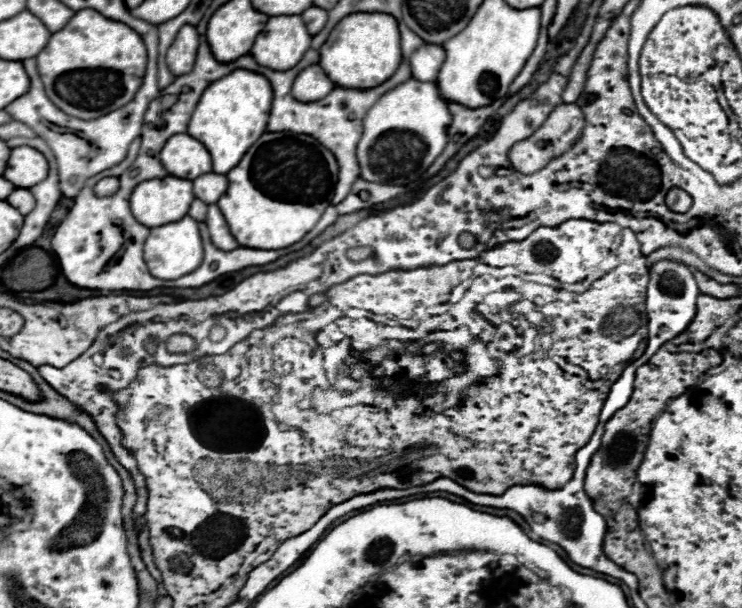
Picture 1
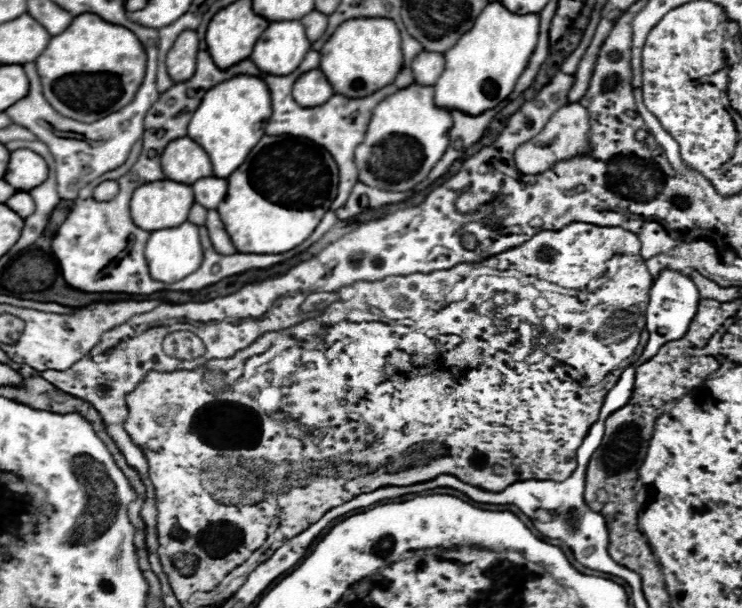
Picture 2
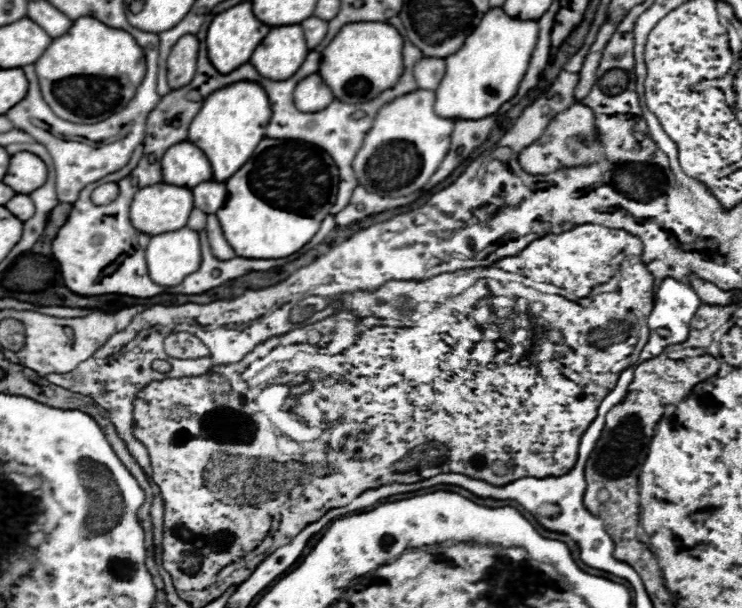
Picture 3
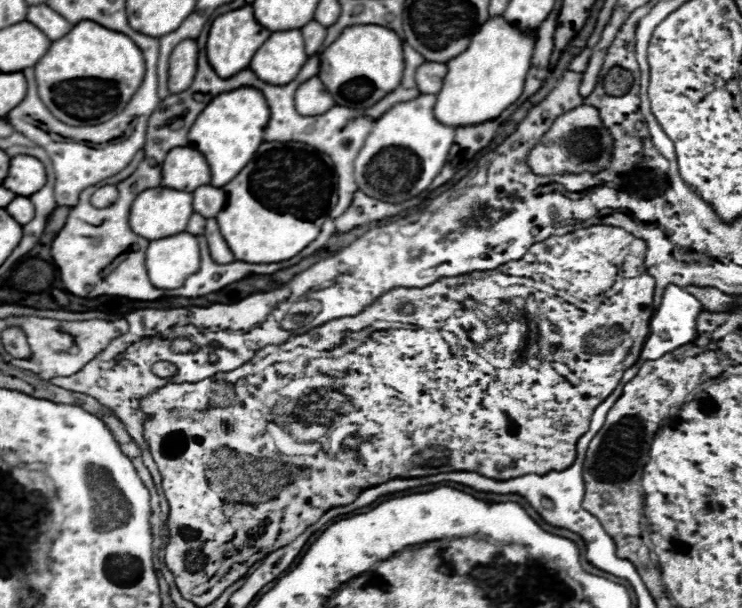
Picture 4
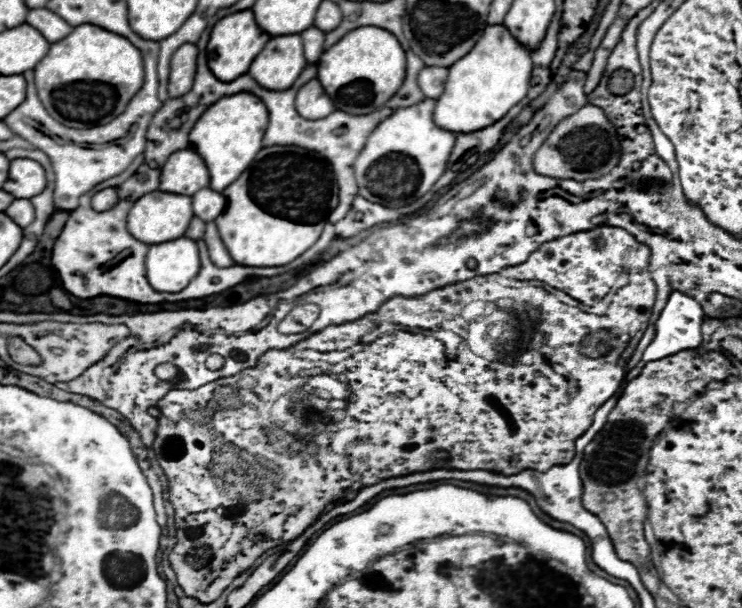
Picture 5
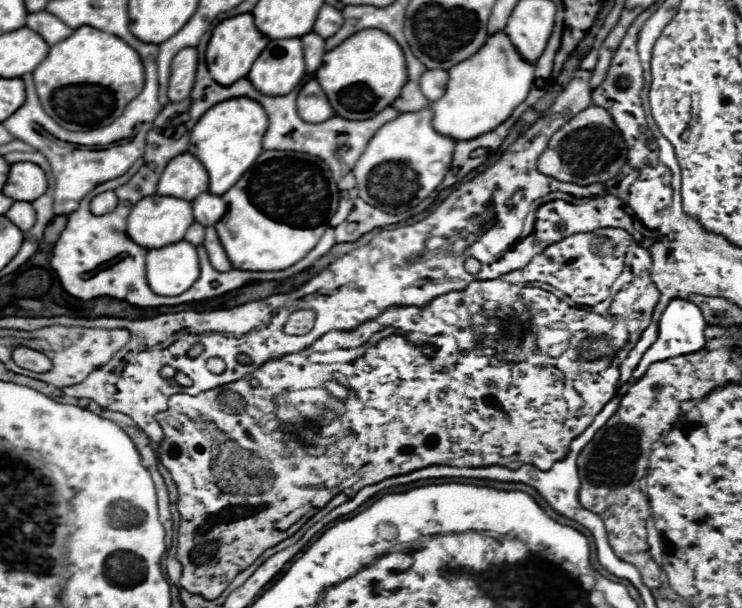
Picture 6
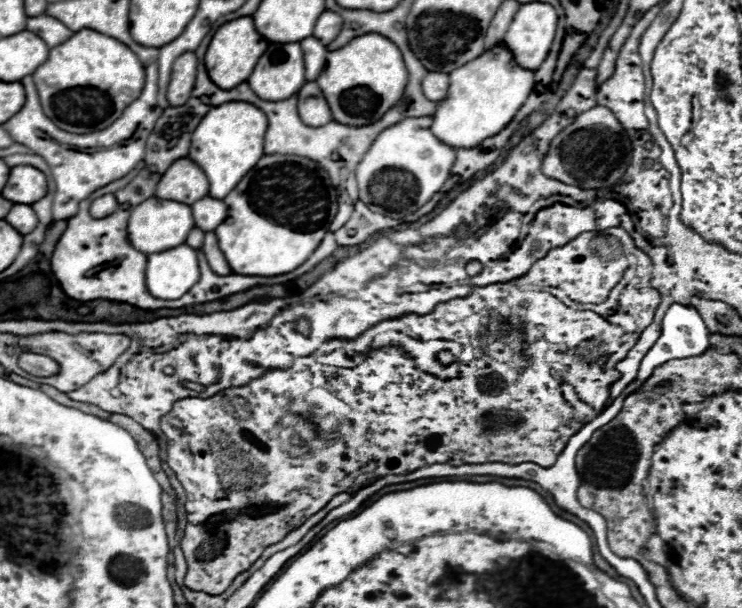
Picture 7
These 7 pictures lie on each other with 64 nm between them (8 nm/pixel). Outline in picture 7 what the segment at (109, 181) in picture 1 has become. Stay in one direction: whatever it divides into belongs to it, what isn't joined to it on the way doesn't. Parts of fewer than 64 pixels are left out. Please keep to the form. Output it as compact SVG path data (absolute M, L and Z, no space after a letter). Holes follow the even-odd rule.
M106 194L106 196L96 198L96 200L90 204L90 214L92 214L94 218L104 218L104 216L112 214L116 208L118 208L118 200L114 198L114 194Z

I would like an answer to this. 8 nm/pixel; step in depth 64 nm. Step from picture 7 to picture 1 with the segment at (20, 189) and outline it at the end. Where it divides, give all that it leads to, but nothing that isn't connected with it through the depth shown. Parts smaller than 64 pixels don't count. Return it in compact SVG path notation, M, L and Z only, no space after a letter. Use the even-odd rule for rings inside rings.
M16 146L10 152L4 178L10 180L14 186L30 188L46 178L44 166L48 170L48 160L42 152L30 146Z

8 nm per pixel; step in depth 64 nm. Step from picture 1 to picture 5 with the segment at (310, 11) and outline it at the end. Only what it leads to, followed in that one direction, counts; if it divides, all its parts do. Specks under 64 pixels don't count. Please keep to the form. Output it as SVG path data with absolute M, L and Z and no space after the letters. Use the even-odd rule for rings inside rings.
M310 26L302 32L302 42L304 42L304 54L306 54L306 62L318 62L322 52L324 52L324 32L316 26Z

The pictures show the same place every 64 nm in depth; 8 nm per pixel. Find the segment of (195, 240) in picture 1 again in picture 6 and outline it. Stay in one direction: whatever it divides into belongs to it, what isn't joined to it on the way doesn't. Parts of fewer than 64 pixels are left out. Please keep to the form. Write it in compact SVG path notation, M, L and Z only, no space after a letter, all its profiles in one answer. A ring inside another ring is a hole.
M182 240L170 246L148 250L146 280L158 296L178 296L200 276L196 246Z

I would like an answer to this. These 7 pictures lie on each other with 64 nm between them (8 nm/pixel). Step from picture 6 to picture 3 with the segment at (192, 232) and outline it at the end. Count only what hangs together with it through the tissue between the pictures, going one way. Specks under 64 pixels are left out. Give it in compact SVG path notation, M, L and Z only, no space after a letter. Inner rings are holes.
M192 210L190 212L190 218L188 218L188 226L192 230L202 230L206 226L206 214L202 214L202 210Z

